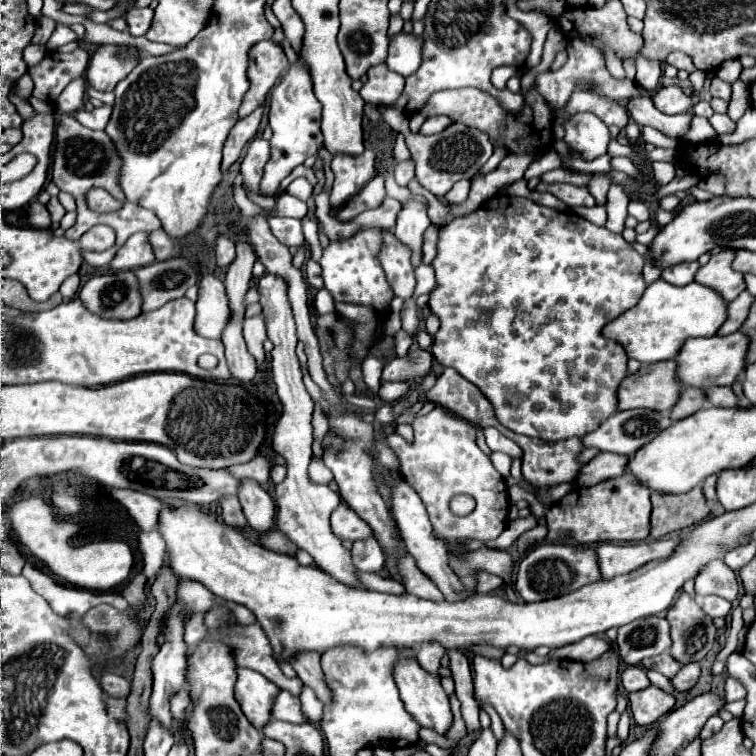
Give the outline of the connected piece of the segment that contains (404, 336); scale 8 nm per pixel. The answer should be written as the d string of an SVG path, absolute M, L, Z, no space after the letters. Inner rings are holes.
M401 329L394 336L394 340L396 354L400 357L406 356L413 343L413 339L403 329Z

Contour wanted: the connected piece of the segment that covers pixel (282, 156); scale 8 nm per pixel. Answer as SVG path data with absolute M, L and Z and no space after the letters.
M301 52L297 54L297 62L289 66L279 84L271 90L271 110L269 124L273 128L271 138L271 160L265 166L265 174L261 180L261 190L265 196L273 196L279 188L279 182L299 164L303 164L309 156L317 156L323 148L321 134L321 102L317 102L313 94L313 82L309 78L309 70L305 70L305 62L301 62Z

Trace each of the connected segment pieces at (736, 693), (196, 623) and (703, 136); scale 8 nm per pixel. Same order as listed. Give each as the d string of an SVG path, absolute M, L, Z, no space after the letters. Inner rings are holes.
M727 678L725 700L733 702L733 700L741 700L741 698L745 698L745 686L741 686L741 682L737 682L735 678Z
M203 612L193 614L187 622L185 622L185 644L187 646L195 646L197 642L207 638L207 630L205 630L205 622L203 622Z
M695 116L695 118L693 118L691 128L689 128L687 136L685 136L685 140L687 140L687 142L691 142L691 144L713 142L715 138L717 138L717 132L711 128L709 120L707 120L707 118L699 118L699 116Z

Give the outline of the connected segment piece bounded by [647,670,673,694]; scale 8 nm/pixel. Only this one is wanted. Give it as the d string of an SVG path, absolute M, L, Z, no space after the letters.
M647 670L647 678L651 680L651 684L653 686L657 686L657 688L661 688L661 690L665 690L665 692L673 692L673 686L669 684L669 678L665 678L663 674L659 674L659 672L651 672L651 670Z

